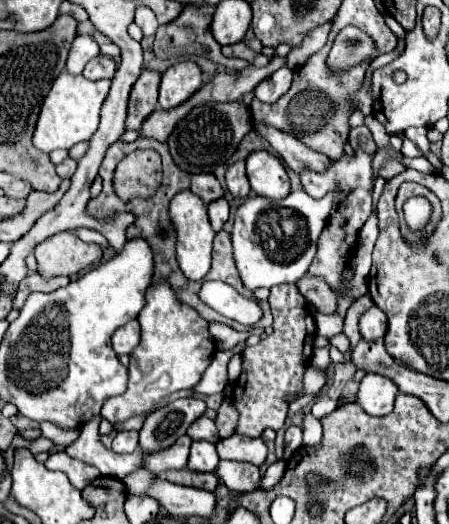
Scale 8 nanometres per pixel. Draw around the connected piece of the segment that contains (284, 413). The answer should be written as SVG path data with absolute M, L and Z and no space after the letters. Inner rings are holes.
M292 283L270 289L268 303L274 315L274 333L264 343L248 345L242 353L242 375L234 385L234 401L240 411L236 433L260 437L266 427L278 431L288 417L288 395L302 391L302 377L312 355L316 323L306 307L306 299Z

